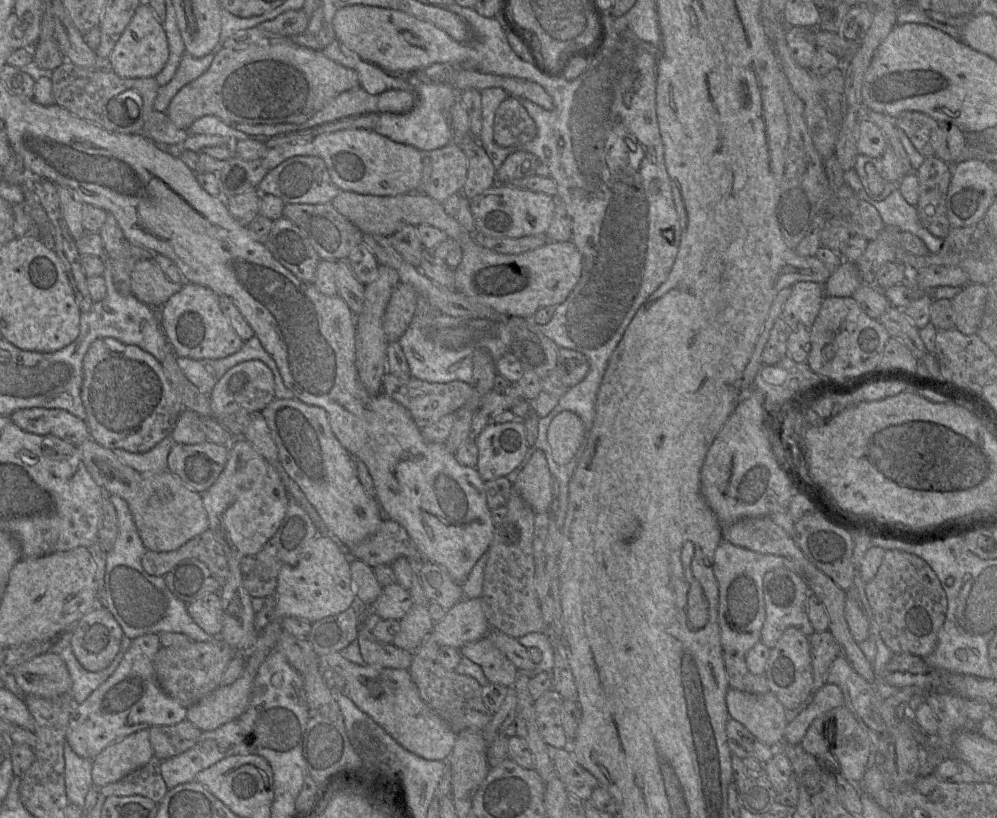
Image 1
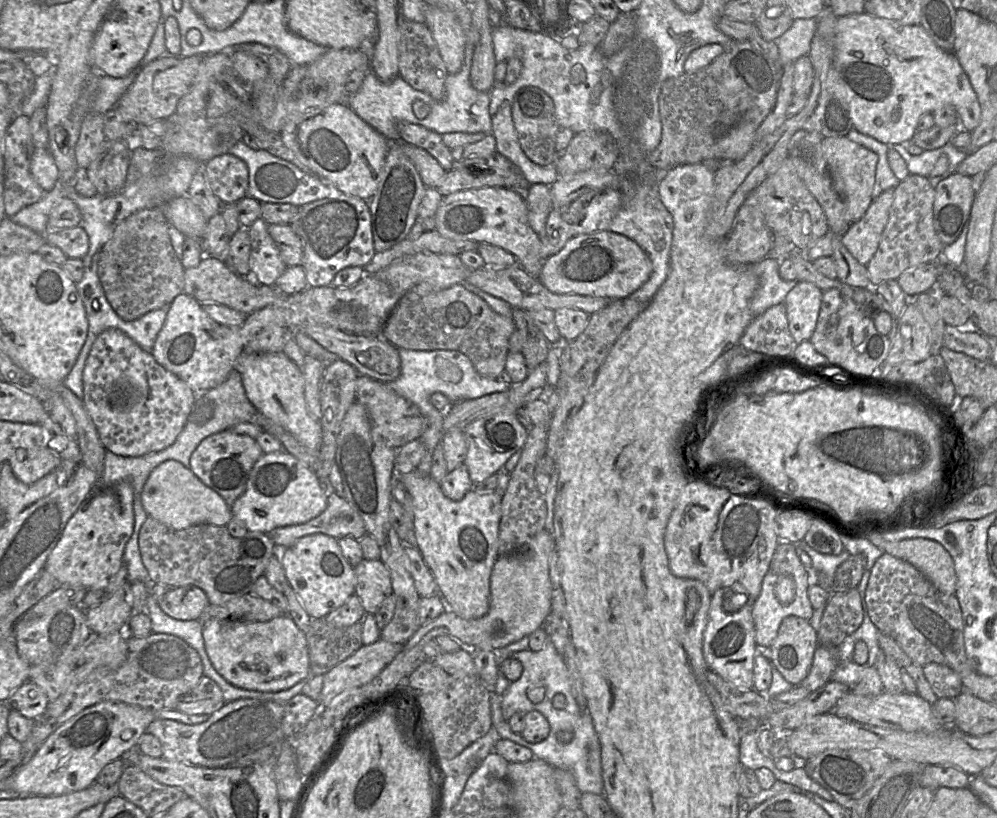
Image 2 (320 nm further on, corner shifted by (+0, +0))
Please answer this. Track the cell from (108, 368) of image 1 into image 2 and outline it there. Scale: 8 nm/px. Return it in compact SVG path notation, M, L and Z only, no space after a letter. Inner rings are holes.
M117 328L101 332L86 359L83 403L106 450L120 456L140 457L162 451L177 440L193 410L197 394L161 366Z

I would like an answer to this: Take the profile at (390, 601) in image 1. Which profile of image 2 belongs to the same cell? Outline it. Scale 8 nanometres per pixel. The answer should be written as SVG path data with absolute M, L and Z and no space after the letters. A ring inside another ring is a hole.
M363 559L354 567L355 593L367 614L376 614L383 601L393 593L390 572L378 560Z

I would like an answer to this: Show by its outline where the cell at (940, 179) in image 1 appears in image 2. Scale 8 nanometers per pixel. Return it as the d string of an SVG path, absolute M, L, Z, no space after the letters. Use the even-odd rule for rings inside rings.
M909 174L894 189L888 222L875 254L866 265L872 287L885 280L898 279L905 270L922 263L935 262L942 255L944 244L934 227L934 201L935 187L925 176Z

